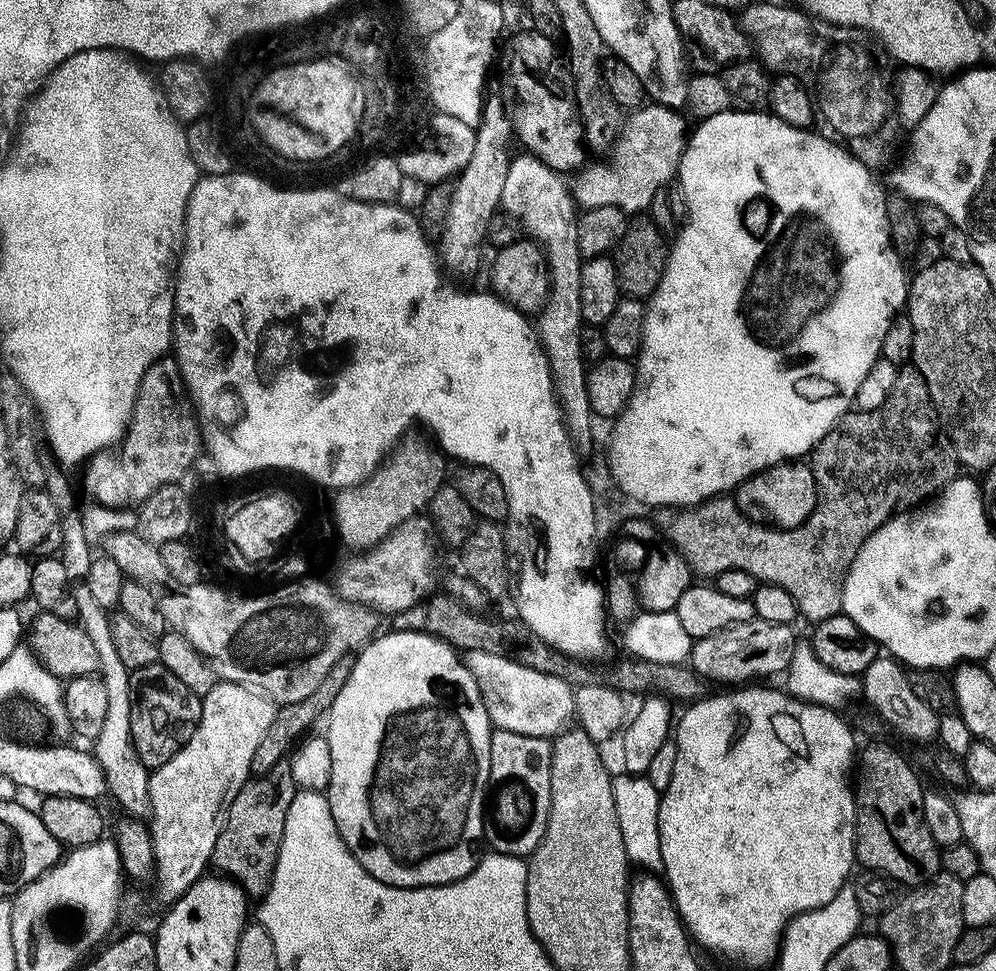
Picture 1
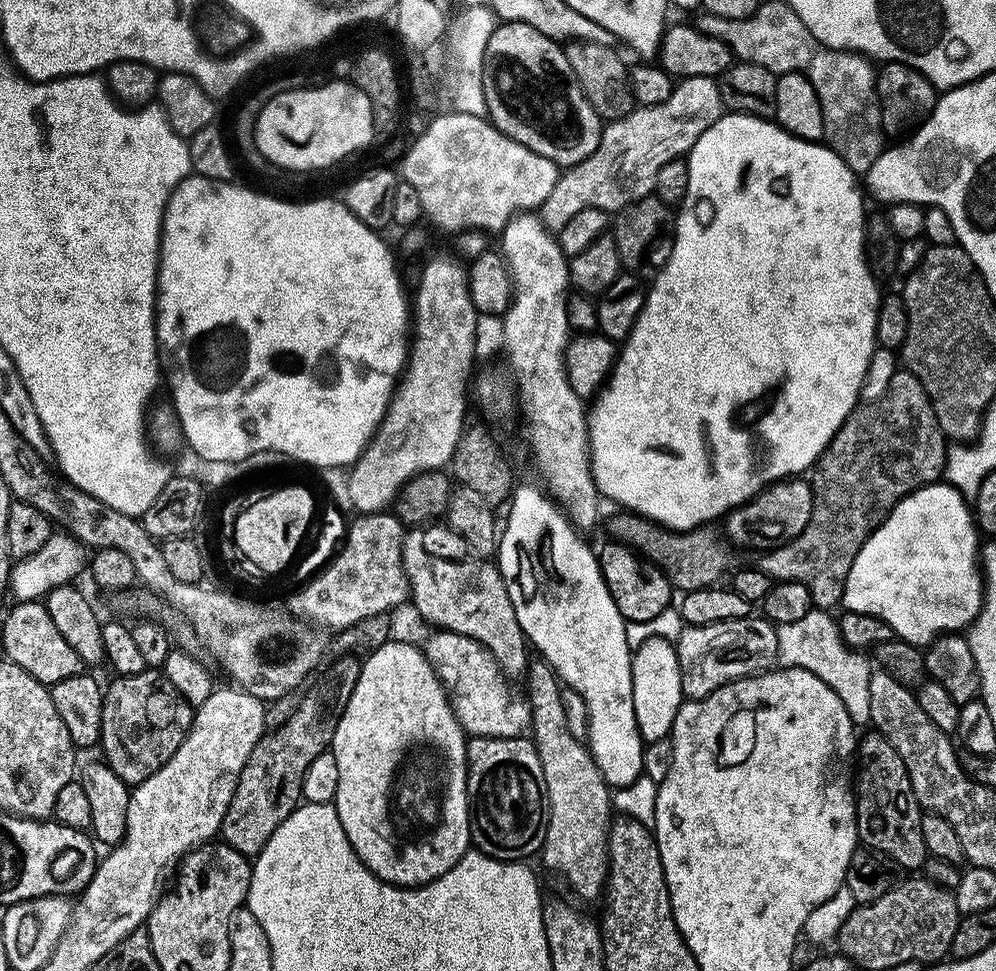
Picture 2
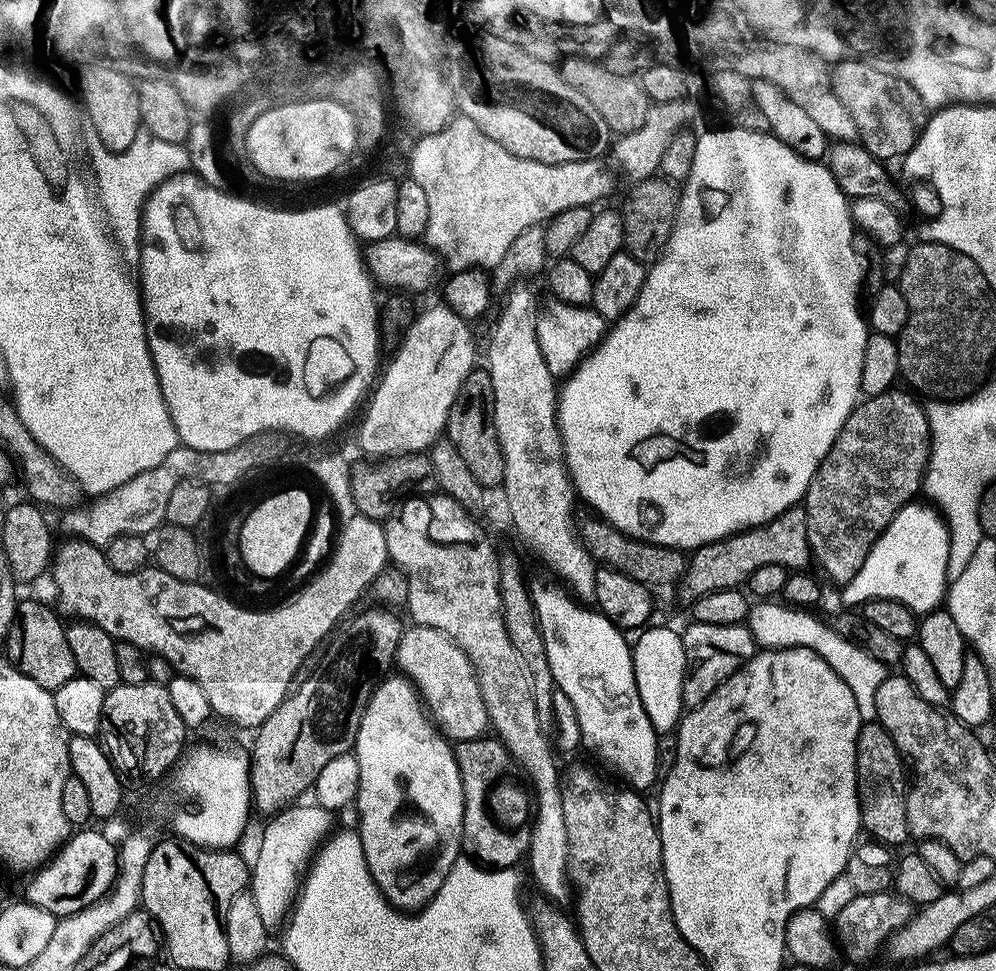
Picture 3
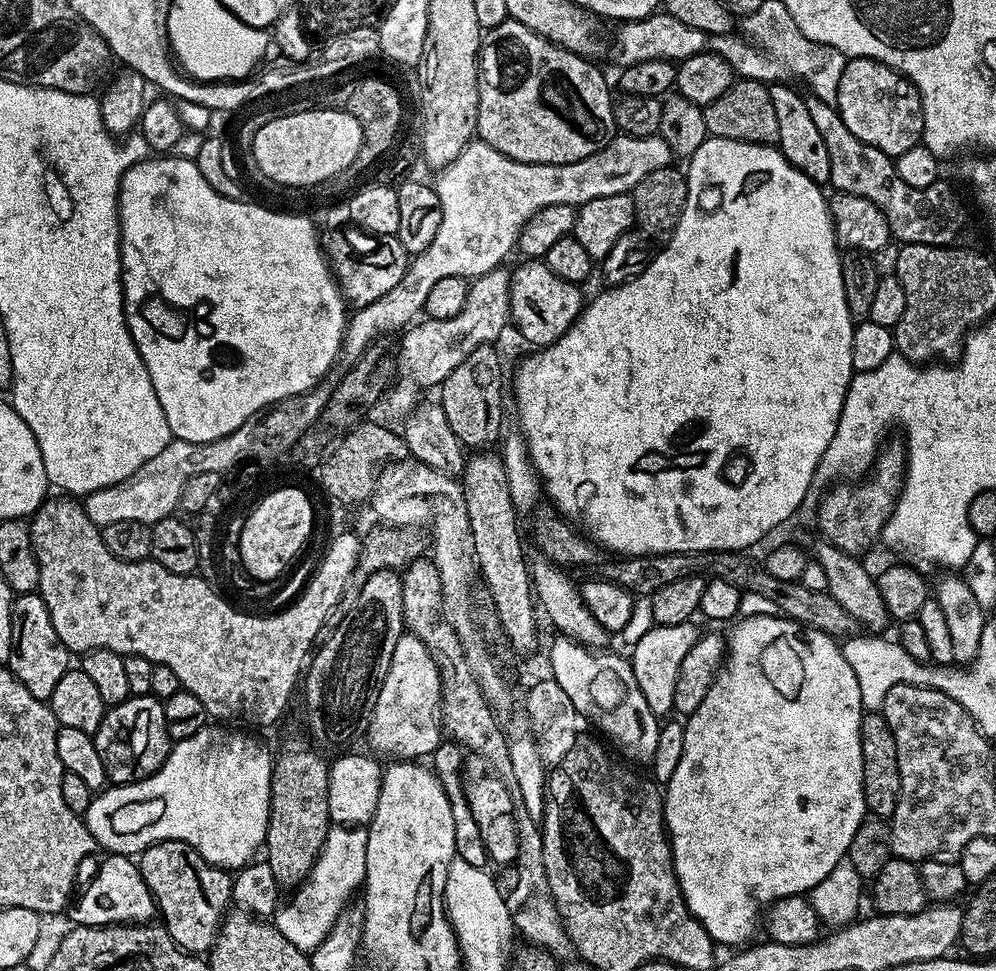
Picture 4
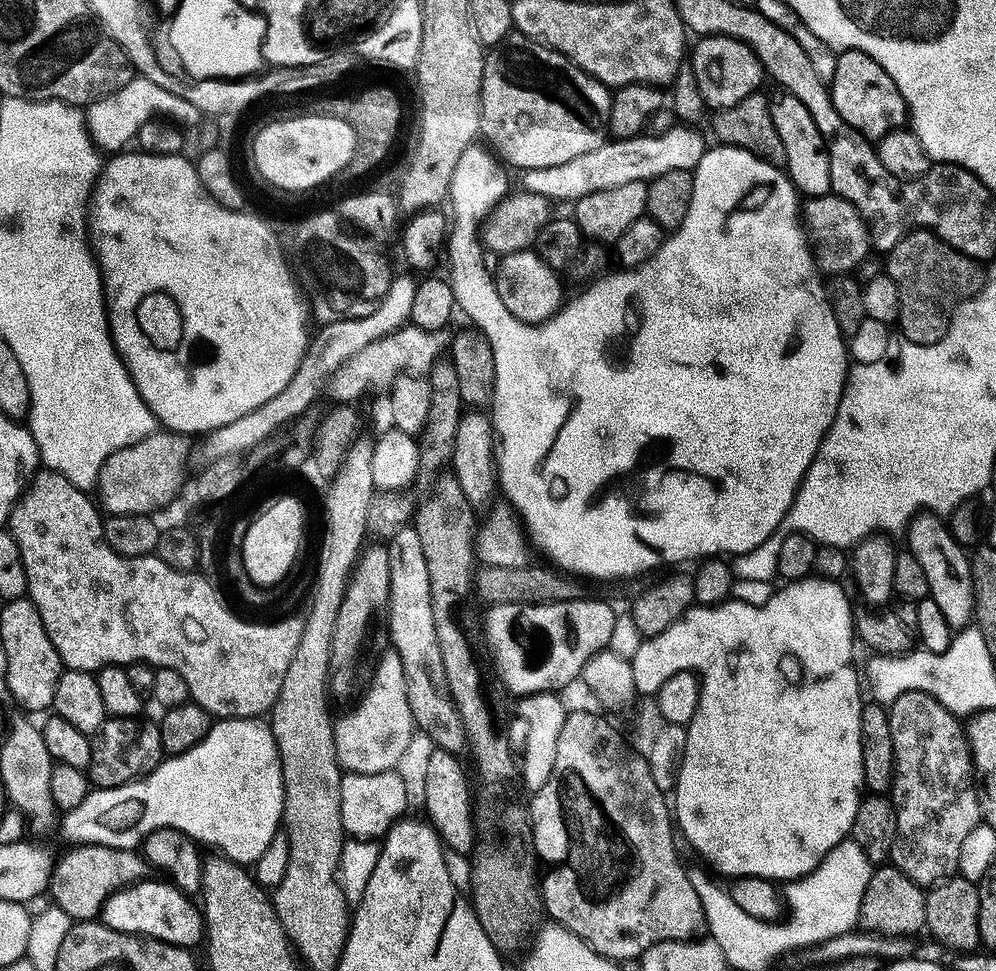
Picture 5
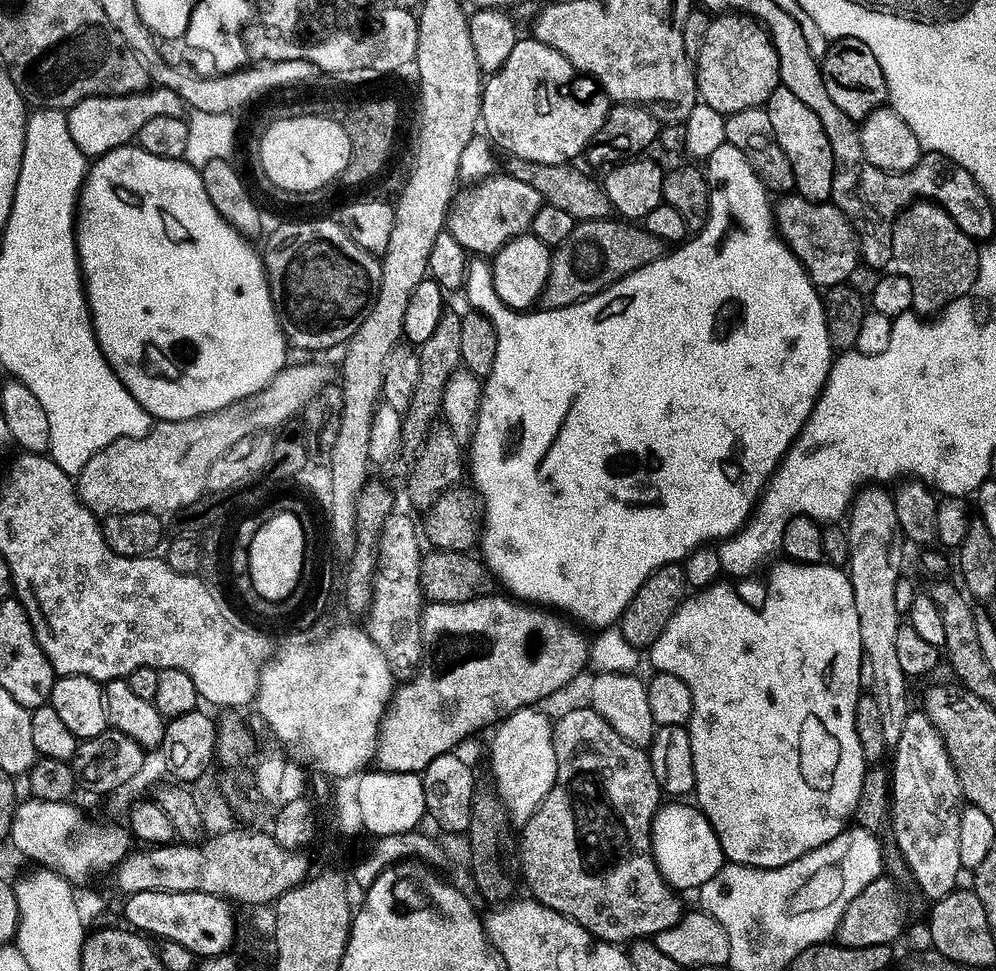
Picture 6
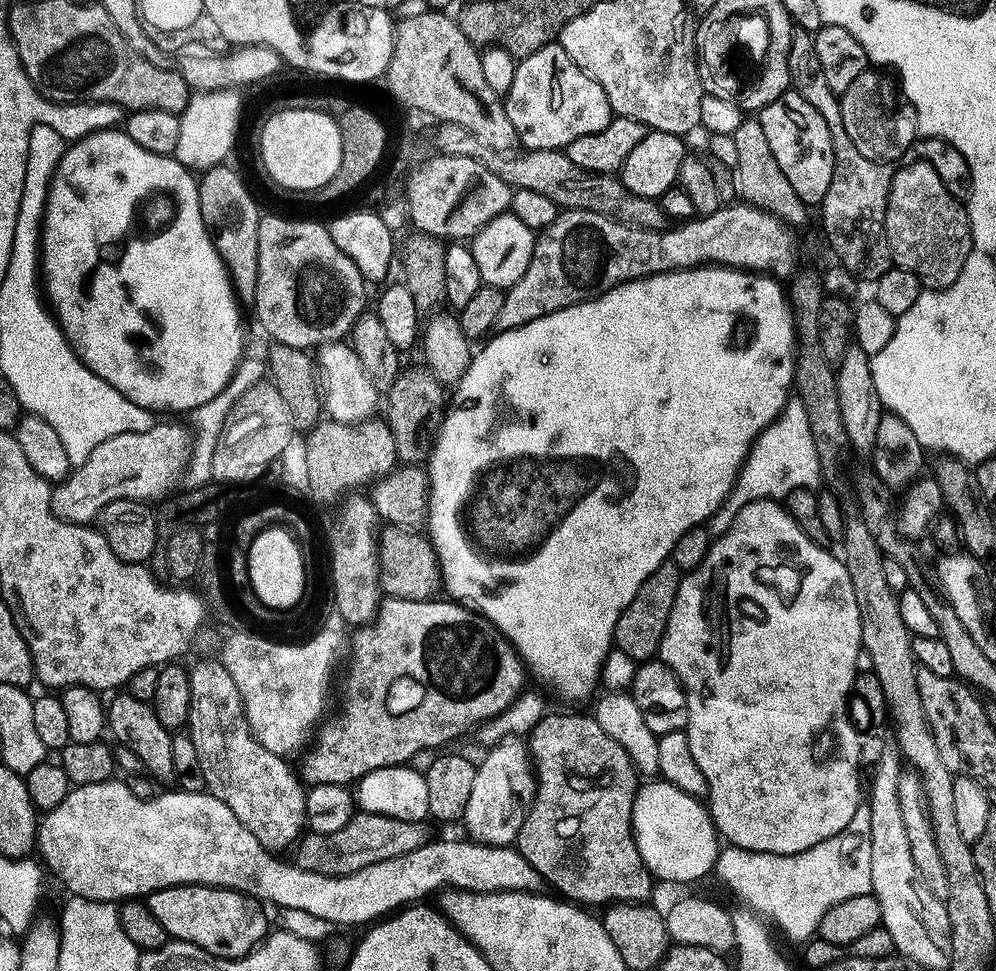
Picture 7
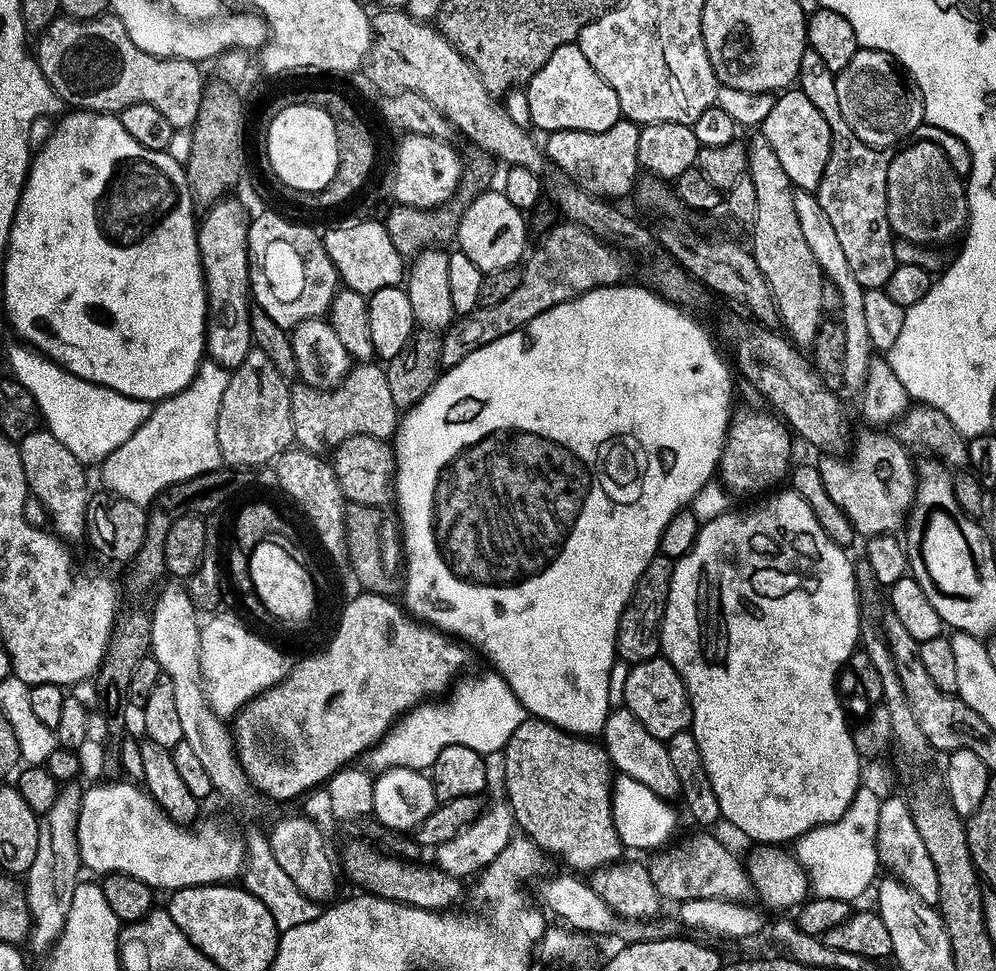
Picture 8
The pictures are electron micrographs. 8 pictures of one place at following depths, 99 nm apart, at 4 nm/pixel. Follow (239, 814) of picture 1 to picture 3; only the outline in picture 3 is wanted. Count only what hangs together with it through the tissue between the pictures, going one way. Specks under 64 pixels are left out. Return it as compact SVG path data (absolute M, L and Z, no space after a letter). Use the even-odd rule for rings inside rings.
M372 606L365 616L360 616L357 620L349 619L329 643L321 669L310 678L310 682L299 685L284 701L284 705L255 733L256 745L250 748L252 802L255 811L260 811L264 818L276 816L285 808L295 805L301 799L299 796L304 796L307 792L309 795L315 789L322 770L334 759L342 758L355 749L358 730L362 726L362 718L370 706L372 695L396 664L400 637L406 631L405 625L400 625L396 616L399 615L395 611Z

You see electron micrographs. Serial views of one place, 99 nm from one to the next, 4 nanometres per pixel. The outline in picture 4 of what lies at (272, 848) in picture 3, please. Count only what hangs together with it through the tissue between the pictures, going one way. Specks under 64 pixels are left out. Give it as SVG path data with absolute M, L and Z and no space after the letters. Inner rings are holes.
M336 826L329 831L327 842L309 880L297 889L298 894L287 908L279 909L274 917L276 929L298 950L315 953L336 929L352 894L363 887L366 878L366 848L365 829Z

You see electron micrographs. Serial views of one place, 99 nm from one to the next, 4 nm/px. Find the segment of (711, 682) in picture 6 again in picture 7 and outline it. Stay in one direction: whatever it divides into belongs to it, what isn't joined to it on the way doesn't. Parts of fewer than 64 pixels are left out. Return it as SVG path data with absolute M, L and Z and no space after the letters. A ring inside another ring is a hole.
M759 500L758 502L754 502L750 506L743 508L737 514L736 520L732 524L732 529L713 543L711 550L706 554L706 562L702 562L702 566L698 566L698 570L694 570L685 575L682 586L678 590L678 602L674 602L674 614L670 614L670 622L664 635L664 641L660 647L659 659L663 660L666 666L670 666L670 670L674 670L674 674L678 674L678 678L688 695L688 726L686 731L690 738L690 751L694 753L694 759L698 761L698 767L702 769L702 774L706 774L706 782L708 783L707 803L710 805L712 820L716 823L716 830L733 848L750 850L758 854L774 854L775 856L802 854L806 850L814 850L814 846L822 846L822 842L826 842L830 838L842 834L842 830L846 830L846 826L850 826L850 822L854 822L854 814L858 814L858 810L862 807L862 800L860 800L860 775L862 775L862 769L860 767L860 742L862 736L861 733L856 733L856 728L852 725L851 718L848 717L848 696L850 700L856 686L856 678L858 675L856 663L862 660L862 645L864 639L862 638L862 626L860 625L858 598L854 594L854 582L850 582L850 574L848 573L847 566L844 565L843 559L837 553L835 556L834 553L827 552L828 550L825 545L816 543L805 532L801 524L788 513L787 507L783 503L775 500ZM749 600L751 603L759 605L759 609L763 609L761 617L753 619L742 614L742 602Z

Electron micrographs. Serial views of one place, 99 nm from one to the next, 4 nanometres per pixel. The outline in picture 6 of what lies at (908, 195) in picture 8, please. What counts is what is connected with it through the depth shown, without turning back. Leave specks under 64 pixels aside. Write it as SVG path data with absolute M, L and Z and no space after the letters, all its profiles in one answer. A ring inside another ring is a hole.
M917 202L896 219L891 267L913 287L913 309L921 317L932 318L971 293L980 272L980 248L939 203Z

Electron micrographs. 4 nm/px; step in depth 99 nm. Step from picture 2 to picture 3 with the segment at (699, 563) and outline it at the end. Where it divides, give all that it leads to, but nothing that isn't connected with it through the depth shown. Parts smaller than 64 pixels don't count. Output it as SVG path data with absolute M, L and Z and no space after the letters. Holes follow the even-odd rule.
M591 519L579 521L578 535L597 565L614 570L618 574L626 574L626 578L634 578L634 582L642 582L653 590L675 589L684 579L689 557L681 549L647 544L644 540L636 540L634 537L626 535L613 524L607 524L605 520Z

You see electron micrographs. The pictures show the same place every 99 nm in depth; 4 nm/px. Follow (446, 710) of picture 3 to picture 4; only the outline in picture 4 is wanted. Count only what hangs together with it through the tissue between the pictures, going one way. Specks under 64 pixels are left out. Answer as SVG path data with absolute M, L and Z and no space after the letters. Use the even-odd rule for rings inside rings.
M405 634L394 650L394 662L390 662L390 674L382 686L372 719L366 725L368 744L377 757L392 756L396 762L416 762L420 756L431 757L442 743L442 705L444 683L440 680L440 668L421 640Z

